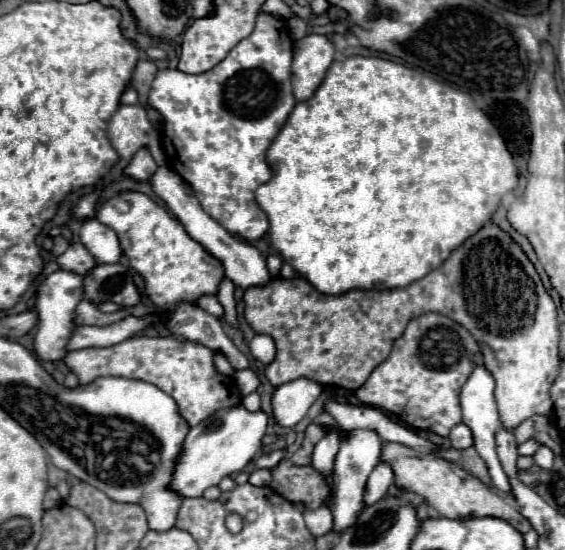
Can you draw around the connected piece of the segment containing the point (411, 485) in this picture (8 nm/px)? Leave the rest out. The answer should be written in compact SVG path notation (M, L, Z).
M383 442L383 458L381 462L387 462L393 468L395 474L395 486L403 492L413 492L423 496L423 500L433 506L441 516L445 518L481 518L481 516L493 516L509 522L519 532L529 532L531 524L519 514L519 508L509 504L505 498L491 492L479 478L471 476L463 468L459 468L453 462L447 462L445 458L431 454L427 450L413 450L403 444L391 444Z

